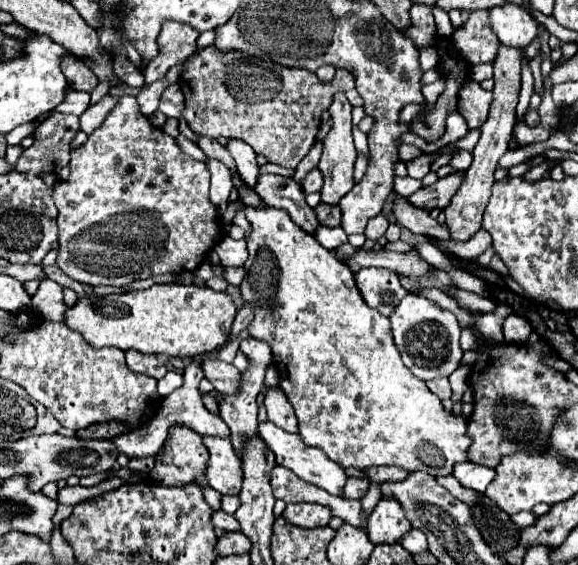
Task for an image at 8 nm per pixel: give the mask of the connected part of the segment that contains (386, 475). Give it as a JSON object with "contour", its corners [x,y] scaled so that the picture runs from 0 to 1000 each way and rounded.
{"contour":[[[654,825],[654,828],[633,828],[630,839],[640,846],[640,853],[651,853],[651,857],[661,857],[668,850],[699,850],[706,842],[702,832],[692,832],[692,828],[682,828],[682,825]]]}

